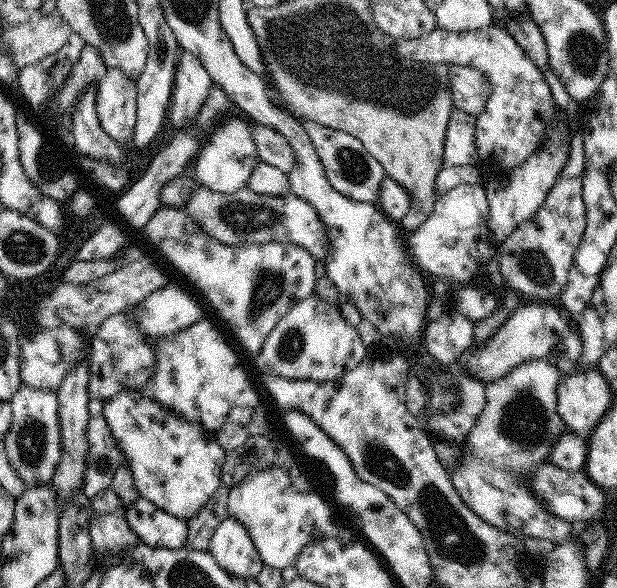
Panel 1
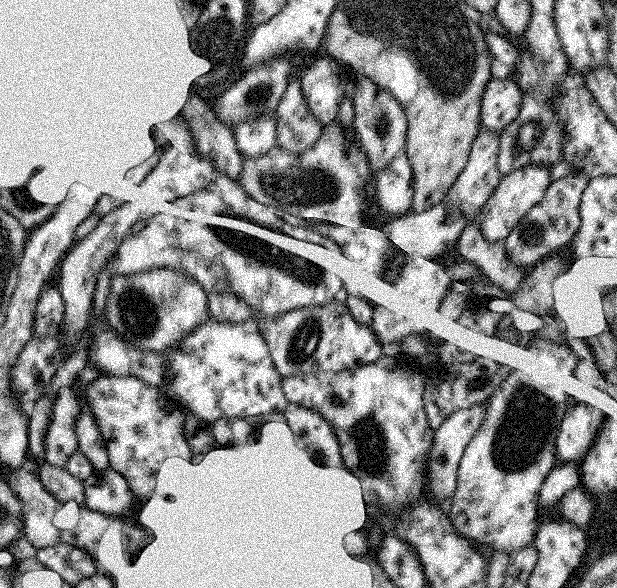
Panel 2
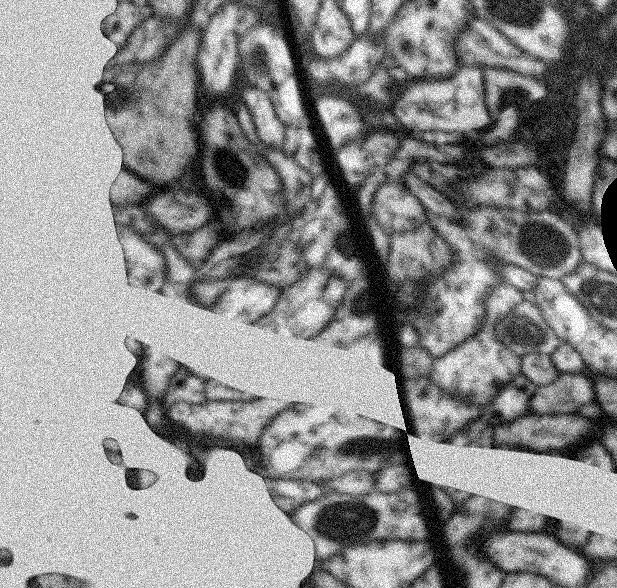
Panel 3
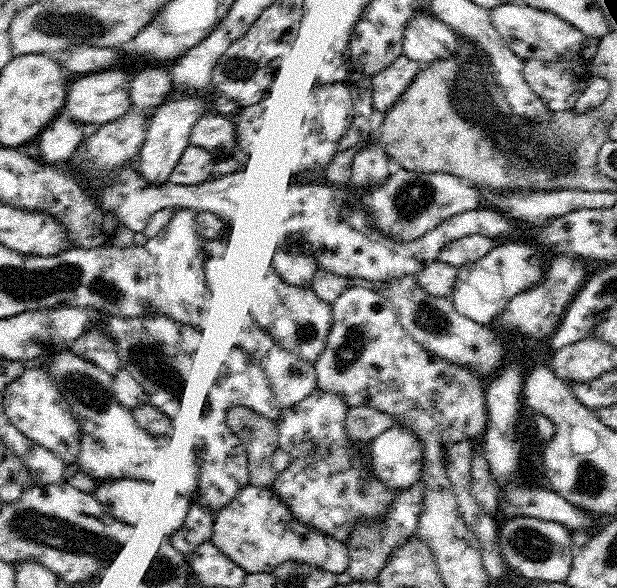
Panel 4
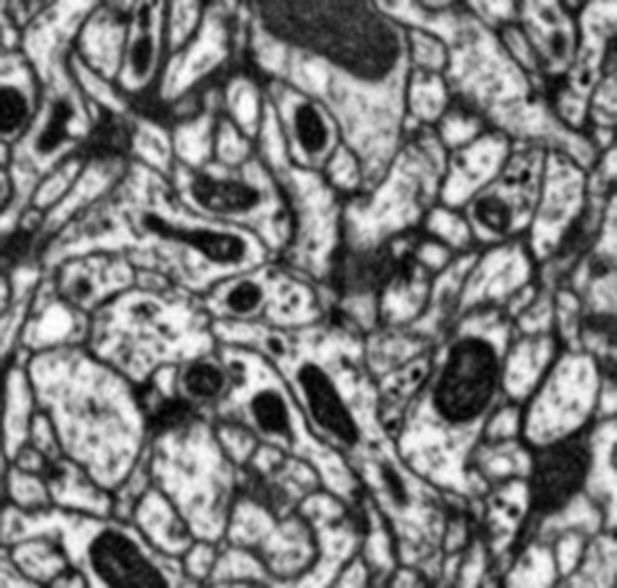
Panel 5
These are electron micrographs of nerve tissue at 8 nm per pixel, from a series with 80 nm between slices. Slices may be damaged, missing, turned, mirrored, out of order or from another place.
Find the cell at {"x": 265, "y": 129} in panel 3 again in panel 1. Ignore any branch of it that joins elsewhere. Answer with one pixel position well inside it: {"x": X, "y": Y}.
{"x": 272, "y": 145}

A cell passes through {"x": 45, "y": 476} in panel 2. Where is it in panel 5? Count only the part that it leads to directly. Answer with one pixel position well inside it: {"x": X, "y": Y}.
{"x": 27, "y": 491}

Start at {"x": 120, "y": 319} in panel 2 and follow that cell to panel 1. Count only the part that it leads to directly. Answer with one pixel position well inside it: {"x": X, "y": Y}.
{"x": 177, "y": 307}

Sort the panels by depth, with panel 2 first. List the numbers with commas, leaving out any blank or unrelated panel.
2, 5, 1, 4, 3

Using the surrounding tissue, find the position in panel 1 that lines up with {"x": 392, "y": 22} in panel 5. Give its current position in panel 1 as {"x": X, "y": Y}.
{"x": 424, "y": 68}

